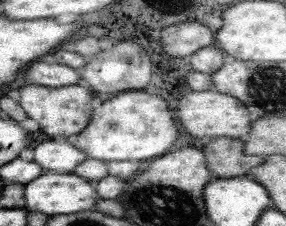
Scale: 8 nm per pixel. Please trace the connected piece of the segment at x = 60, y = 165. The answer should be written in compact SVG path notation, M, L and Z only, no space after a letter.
M55 140L43 141L35 149L35 163L43 169L57 171L57 173L74 172L81 163L87 159L87 153L77 149L71 143L57 143Z

